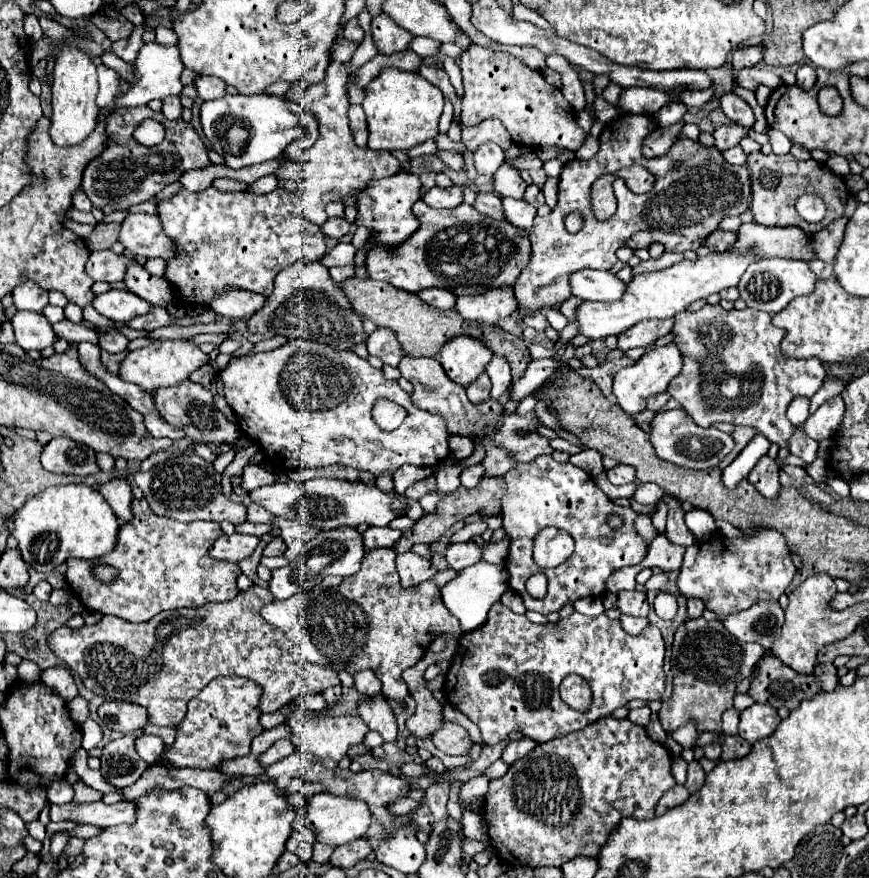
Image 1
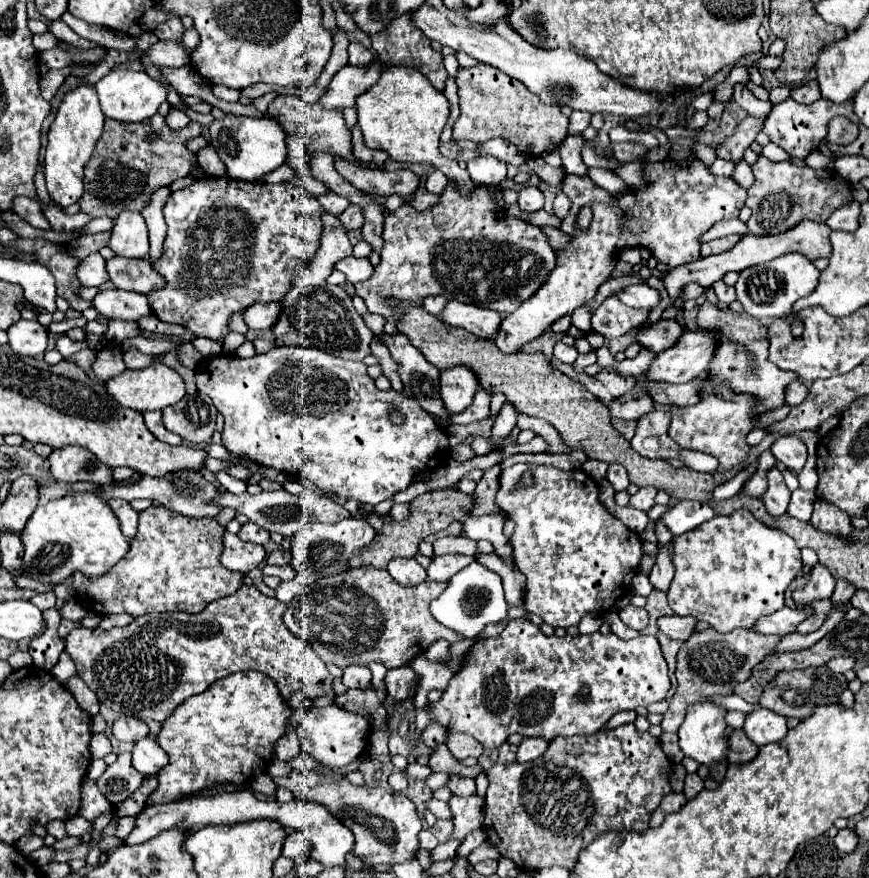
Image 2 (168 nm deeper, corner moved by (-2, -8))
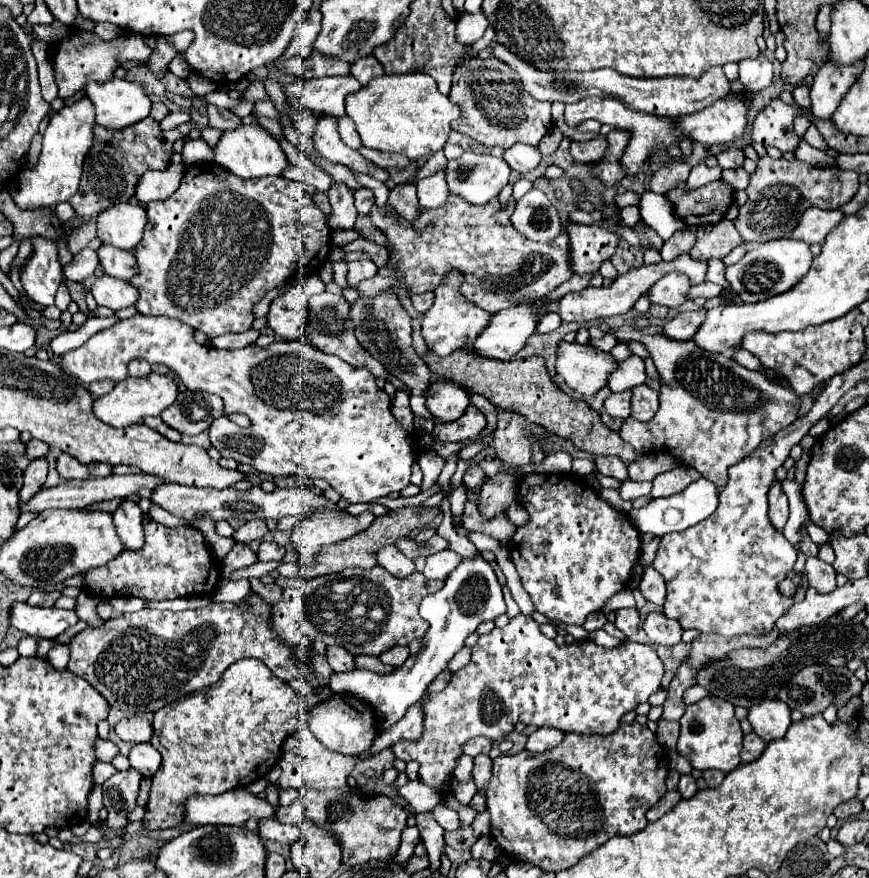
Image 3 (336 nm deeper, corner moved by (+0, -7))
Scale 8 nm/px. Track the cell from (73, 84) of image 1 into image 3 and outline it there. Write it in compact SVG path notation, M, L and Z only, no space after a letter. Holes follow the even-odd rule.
M82 97L72 105L64 105L58 113L52 115L42 141L42 153L38 157L36 167L22 173L20 187L12 197L20 209L38 209L38 207L54 207L60 201L68 201L80 183L82 163L92 145L92 129L94 129L94 109L92 103Z

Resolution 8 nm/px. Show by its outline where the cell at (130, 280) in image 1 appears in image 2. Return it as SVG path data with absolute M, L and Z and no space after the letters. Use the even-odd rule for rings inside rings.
M114 256L106 260L106 270L114 286L120 290L148 296L150 292L164 288L164 278L152 268L148 260L130 260L130 258Z

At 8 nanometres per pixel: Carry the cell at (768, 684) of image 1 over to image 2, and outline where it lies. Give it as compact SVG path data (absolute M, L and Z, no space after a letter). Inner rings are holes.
M826 666L810 668L810 670L794 670L794 672L778 672L774 680L770 680L760 696L760 706L768 708L780 716L796 716L808 718L814 706L828 706L840 702L840 694L848 688L848 682L842 674L830 672Z

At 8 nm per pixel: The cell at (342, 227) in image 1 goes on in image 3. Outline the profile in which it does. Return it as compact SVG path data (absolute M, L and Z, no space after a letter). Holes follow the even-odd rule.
M360 187L356 193L354 193L354 199L356 199L356 209L358 213L370 213L372 205L374 205L374 193L366 187Z

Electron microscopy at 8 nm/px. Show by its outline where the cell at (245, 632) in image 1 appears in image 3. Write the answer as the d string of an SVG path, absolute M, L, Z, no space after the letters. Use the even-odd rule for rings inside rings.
M254 593L248 595L248 601L248 609L242 609L236 603L210 603L202 609L190 611L142 609L138 613L124 613L116 619L106 621L102 627L80 631L70 641L68 669L86 679L96 691L100 691L100 695L106 697L112 707L130 713L154 713L160 707L178 701L186 693L210 687L220 679L228 665L246 657L256 657L264 661L266 667L286 683L296 677L304 677L312 687L318 687L318 681L310 673L300 673L300 669L292 661L294 649L290 647L290 643L284 643L284 639L274 633L270 607Z

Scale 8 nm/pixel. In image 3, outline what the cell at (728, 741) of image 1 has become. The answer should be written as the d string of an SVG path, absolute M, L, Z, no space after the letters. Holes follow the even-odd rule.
M748 733L744 735L744 749L742 749L742 761L750 763L754 759L758 759L762 755L762 751L766 749L766 741L762 741L756 733Z

